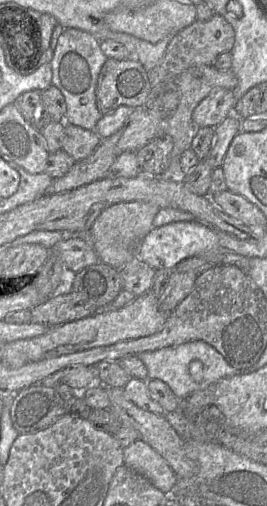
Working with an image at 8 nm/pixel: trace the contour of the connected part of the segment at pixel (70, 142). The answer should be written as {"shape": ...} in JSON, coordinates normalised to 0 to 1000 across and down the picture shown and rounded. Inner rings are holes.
{"shape":[[[243,245],[232,296],[292,320],[326,312],[382,279],[356,259]]]}

